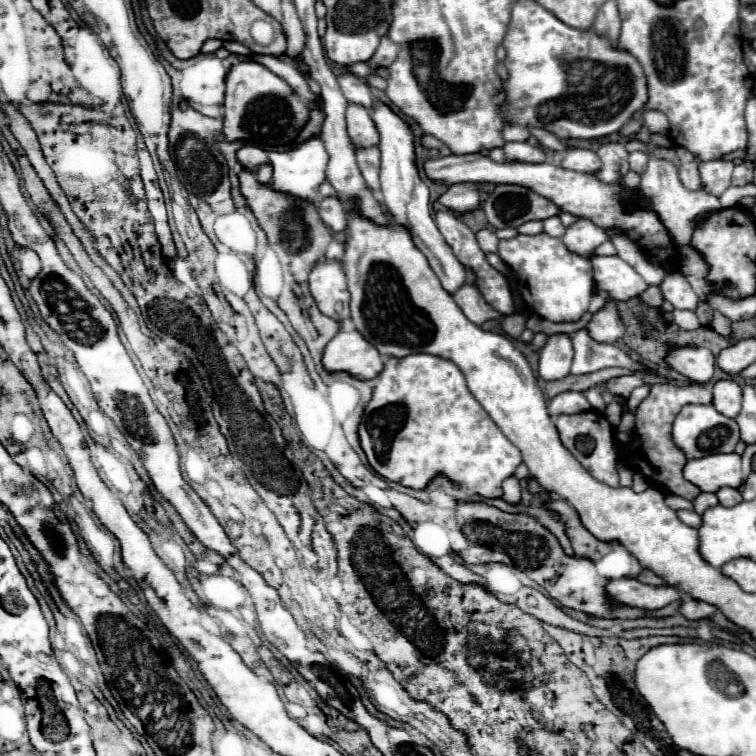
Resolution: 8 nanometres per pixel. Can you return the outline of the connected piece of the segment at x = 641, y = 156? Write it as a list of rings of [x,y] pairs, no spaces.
[[[644,152],[630,154],[630,170],[634,170],[636,174],[642,174],[646,170],[646,164],[648,164],[648,156]]]

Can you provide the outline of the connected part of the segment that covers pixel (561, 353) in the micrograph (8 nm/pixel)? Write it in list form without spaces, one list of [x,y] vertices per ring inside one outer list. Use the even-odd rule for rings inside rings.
[[[554,334],[540,350],[538,374],[542,380],[562,380],[570,374],[572,364],[572,340],[566,334]]]

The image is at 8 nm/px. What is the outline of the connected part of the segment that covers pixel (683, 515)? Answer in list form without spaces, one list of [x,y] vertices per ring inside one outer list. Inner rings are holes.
[[[679,510],[677,516],[686,525],[698,529],[702,524],[702,516],[694,511]]]

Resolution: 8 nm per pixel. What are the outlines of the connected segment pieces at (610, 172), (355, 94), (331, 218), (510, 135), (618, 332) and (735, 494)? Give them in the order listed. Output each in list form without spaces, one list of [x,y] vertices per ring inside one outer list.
[[[606,142],[598,148],[598,158],[602,160],[602,170],[596,178],[606,184],[618,182],[628,172],[628,152],[622,142]]]
[[[344,74],[338,78],[338,84],[340,84],[340,88],[342,88],[342,92],[350,104],[360,104],[366,108],[374,106],[370,86],[362,78],[358,78],[354,74]]]
[[[322,198],[318,202],[318,214],[320,214],[322,222],[328,228],[332,228],[334,232],[346,230],[346,212],[338,198]]]
[[[506,124],[506,128],[504,128],[504,140],[508,142],[508,140],[528,140],[530,138],[530,132],[526,130],[526,128],[522,128],[522,126],[518,126],[518,124]]]
[[[610,300],[602,310],[598,310],[592,316],[586,330],[592,336],[592,340],[596,340],[596,342],[616,344],[618,340],[622,340],[624,324],[622,324],[622,320],[620,320],[620,316],[616,312],[616,304]]]
[[[720,488],[716,492],[716,496],[722,506],[736,506],[742,502],[742,494],[736,488]]]

